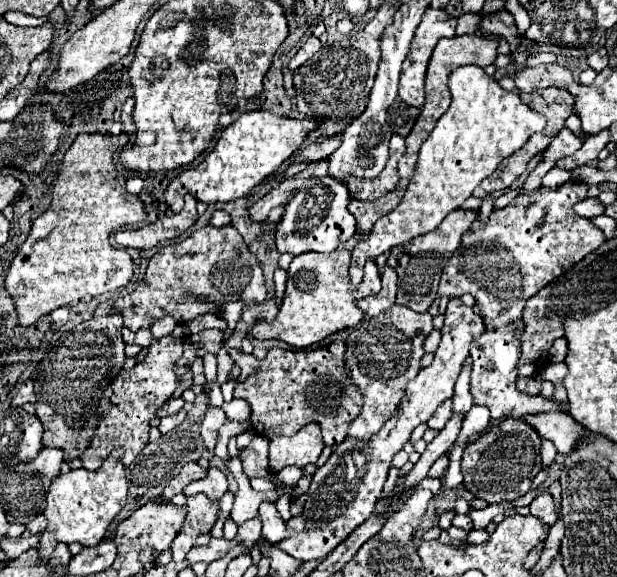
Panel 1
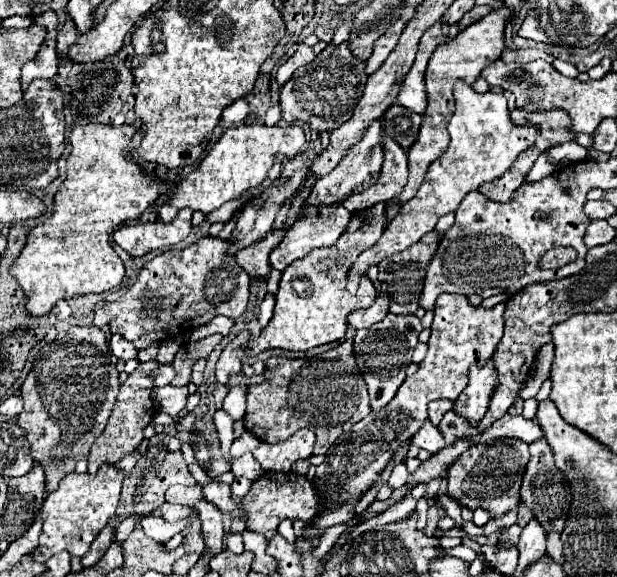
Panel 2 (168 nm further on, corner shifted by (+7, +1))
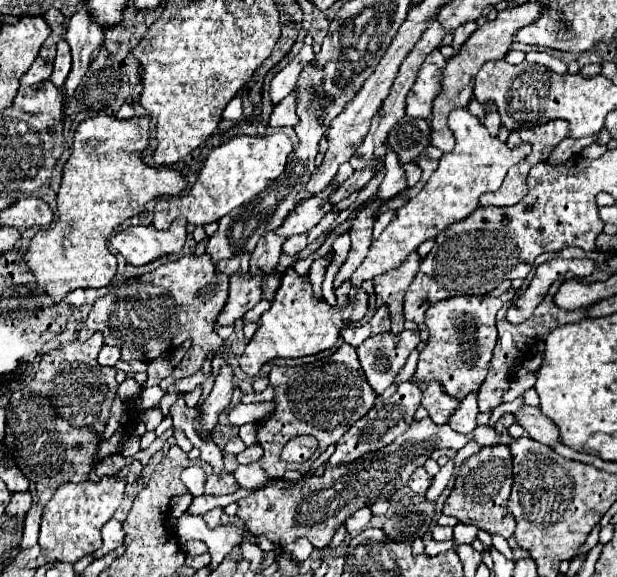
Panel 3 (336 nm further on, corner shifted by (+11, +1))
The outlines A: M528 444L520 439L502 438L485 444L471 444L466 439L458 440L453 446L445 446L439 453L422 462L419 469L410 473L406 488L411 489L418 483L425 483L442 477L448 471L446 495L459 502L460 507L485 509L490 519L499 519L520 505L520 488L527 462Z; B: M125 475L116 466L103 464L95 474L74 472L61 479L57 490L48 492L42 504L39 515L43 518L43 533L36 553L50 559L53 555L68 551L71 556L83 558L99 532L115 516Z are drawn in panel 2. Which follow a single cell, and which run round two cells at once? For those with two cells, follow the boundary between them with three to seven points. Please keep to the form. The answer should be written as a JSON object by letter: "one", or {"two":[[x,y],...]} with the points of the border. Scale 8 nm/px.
{"A":{"two":[[472,445],[459,456],[447,469]]},"B":"one"}

